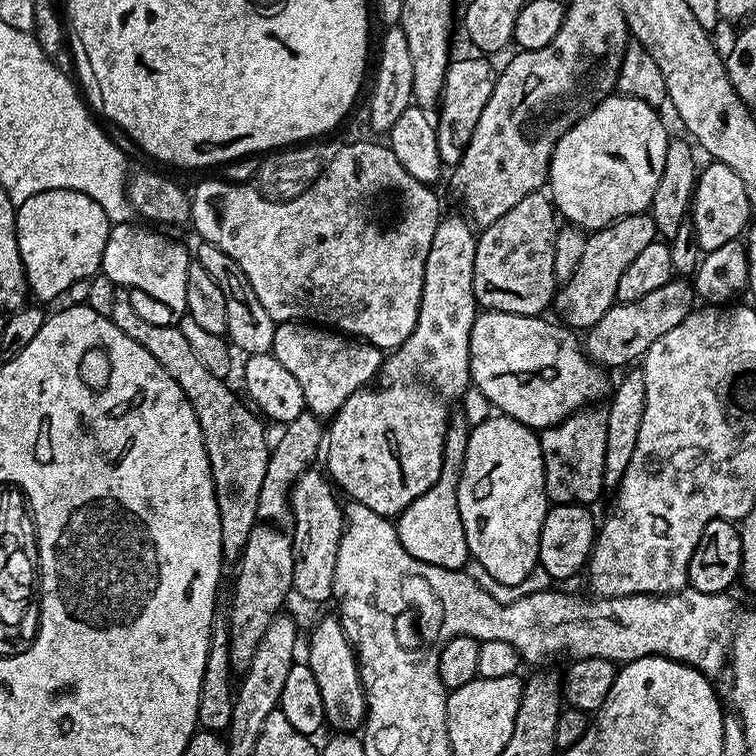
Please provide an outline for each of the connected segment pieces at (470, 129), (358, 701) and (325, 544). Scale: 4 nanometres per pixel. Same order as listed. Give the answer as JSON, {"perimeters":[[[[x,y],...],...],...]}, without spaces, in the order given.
{"perimeters":[[[[473,56],[474,58],[453,59],[444,75],[444,86],[441,92],[441,102],[436,116],[436,137],[441,163],[446,166],[455,166],[461,160],[461,154],[470,138],[473,137],[474,128],[482,116],[490,95],[494,92],[498,70],[492,66],[487,57]]],[[[339,626],[333,628],[316,628],[312,632],[312,641],[308,644],[306,663],[314,670],[318,690],[322,693],[324,719],[336,727],[340,734],[352,734],[363,725],[368,714],[366,684],[362,679],[360,661],[352,642]]],[[[309,470],[292,485],[291,504],[294,518],[294,574],[295,595],[312,604],[329,603],[334,586],[334,568],[338,558],[338,546],[344,533],[344,509],[336,501],[338,492],[323,471]]]]}

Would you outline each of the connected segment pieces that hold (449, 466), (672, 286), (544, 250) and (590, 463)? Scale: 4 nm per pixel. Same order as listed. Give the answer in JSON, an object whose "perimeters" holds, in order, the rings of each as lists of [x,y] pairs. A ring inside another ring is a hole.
{"perimeters":[[[[456,410],[451,413],[438,482],[434,482],[434,486],[430,486],[426,494],[410,502],[410,506],[406,506],[406,510],[402,510],[394,520],[396,533],[406,554],[434,566],[460,570],[470,559],[466,530],[462,530],[462,514],[458,510],[458,486],[462,482],[462,470],[466,466],[466,446],[470,446],[472,430],[473,425],[468,423],[463,411]]],[[[679,278],[670,279],[666,286],[658,286],[658,290],[650,290],[650,294],[642,298],[613,304],[610,310],[606,310],[606,314],[602,314],[602,318],[598,318],[593,328],[587,329],[585,336],[588,337],[583,337],[582,347],[590,359],[605,369],[623,369],[628,366],[623,364],[643,358],[648,348],[654,346],[658,338],[662,338],[662,334],[674,330],[682,318],[689,316],[694,310],[692,300],[694,301],[694,288],[689,281],[687,284]]],[[[543,191],[532,192],[526,198],[516,200],[513,208],[508,208],[485,232],[481,231],[476,237],[476,253],[474,254],[474,294],[476,303],[481,309],[493,312],[509,312],[510,314],[522,314],[523,316],[539,316],[549,311],[554,297],[558,291],[558,283],[554,272],[554,254],[556,248],[556,234],[558,231],[558,213],[549,197]]],[[[589,406],[572,413],[560,424],[539,433],[542,462],[544,463],[544,492],[552,504],[595,505],[595,500],[606,492],[604,467],[606,466],[607,411]]]]}

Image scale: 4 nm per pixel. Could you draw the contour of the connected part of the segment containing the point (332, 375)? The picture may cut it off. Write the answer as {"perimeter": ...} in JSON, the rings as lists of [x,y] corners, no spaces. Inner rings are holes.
{"perimeter":[[[299,320],[277,323],[271,355],[276,356],[294,378],[298,378],[307,411],[321,418],[335,416],[350,394],[373,383],[380,375],[380,365],[385,357],[385,353],[373,344]]]}

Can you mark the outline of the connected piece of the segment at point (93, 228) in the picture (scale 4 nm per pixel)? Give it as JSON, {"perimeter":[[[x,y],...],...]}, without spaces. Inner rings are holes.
{"perimeter":[[[46,190],[26,198],[16,208],[14,235],[31,295],[52,300],[67,288],[67,292],[75,289],[79,280],[87,281],[97,275],[109,229],[110,221],[102,206],[81,192]]]}

